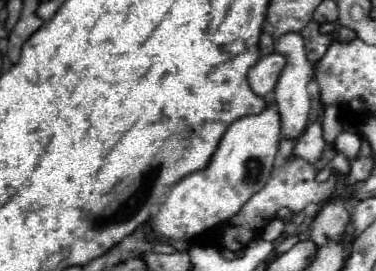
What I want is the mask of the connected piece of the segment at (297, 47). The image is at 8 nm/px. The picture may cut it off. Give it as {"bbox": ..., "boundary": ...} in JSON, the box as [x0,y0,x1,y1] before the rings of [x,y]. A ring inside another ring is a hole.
{"bbox":[273,33,313,139],"boundary":[[[285,33],[279,39],[275,39],[275,51],[285,55],[287,65],[279,75],[279,81],[273,89],[273,101],[277,105],[279,117],[281,117],[281,137],[283,139],[297,139],[303,129],[307,127],[307,115],[309,115],[309,93],[307,93],[307,83],[313,77],[313,67],[305,57],[305,47],[303,47],[303,37],[299,33]]]}

